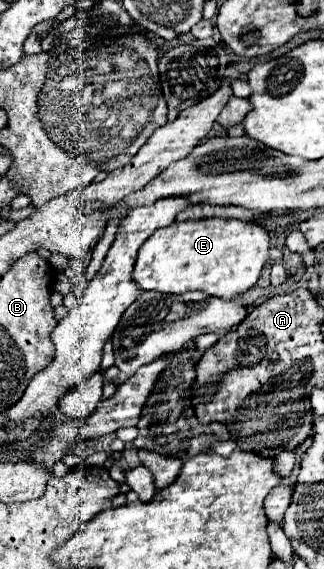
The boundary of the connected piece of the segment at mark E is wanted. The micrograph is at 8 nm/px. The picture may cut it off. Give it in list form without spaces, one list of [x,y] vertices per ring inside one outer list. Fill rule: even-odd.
[[[198,219],[198,221],[174,221],[170,227],[158,229],[148,241],[140,247],[136,267],[132,279],[144,291],[158,291],[158,293],[186,293],[186,291],[204,291],[208,295],[220,299],[232,299],[244,295],[252,285],[256,285],[264,263],[268,261],[268,247],[270,247],[270,233],[264,225],[254,221],[240,221],[240,219]]]

